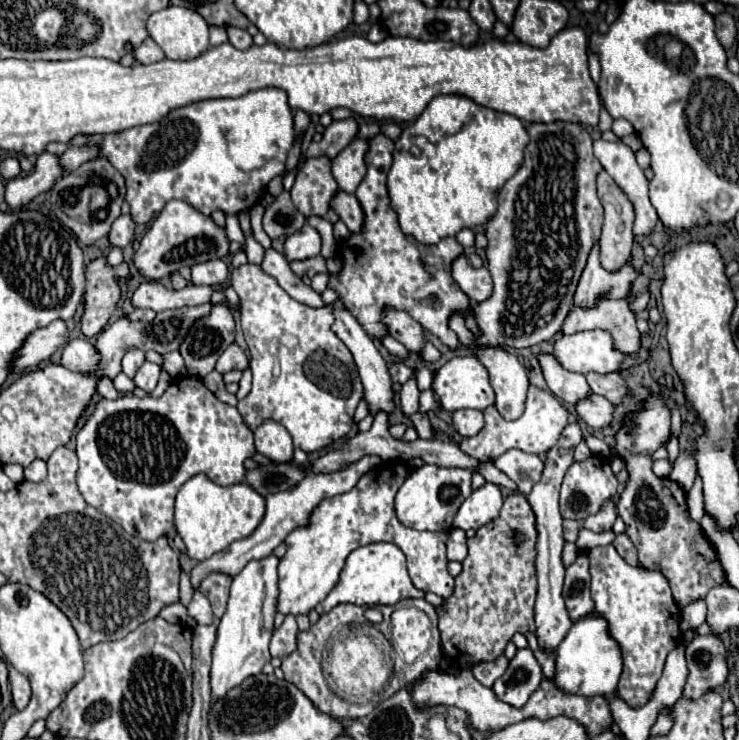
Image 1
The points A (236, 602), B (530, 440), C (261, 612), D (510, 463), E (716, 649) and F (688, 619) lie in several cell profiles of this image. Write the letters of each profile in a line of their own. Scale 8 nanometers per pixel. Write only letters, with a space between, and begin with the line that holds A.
A C
B
D
E
F

